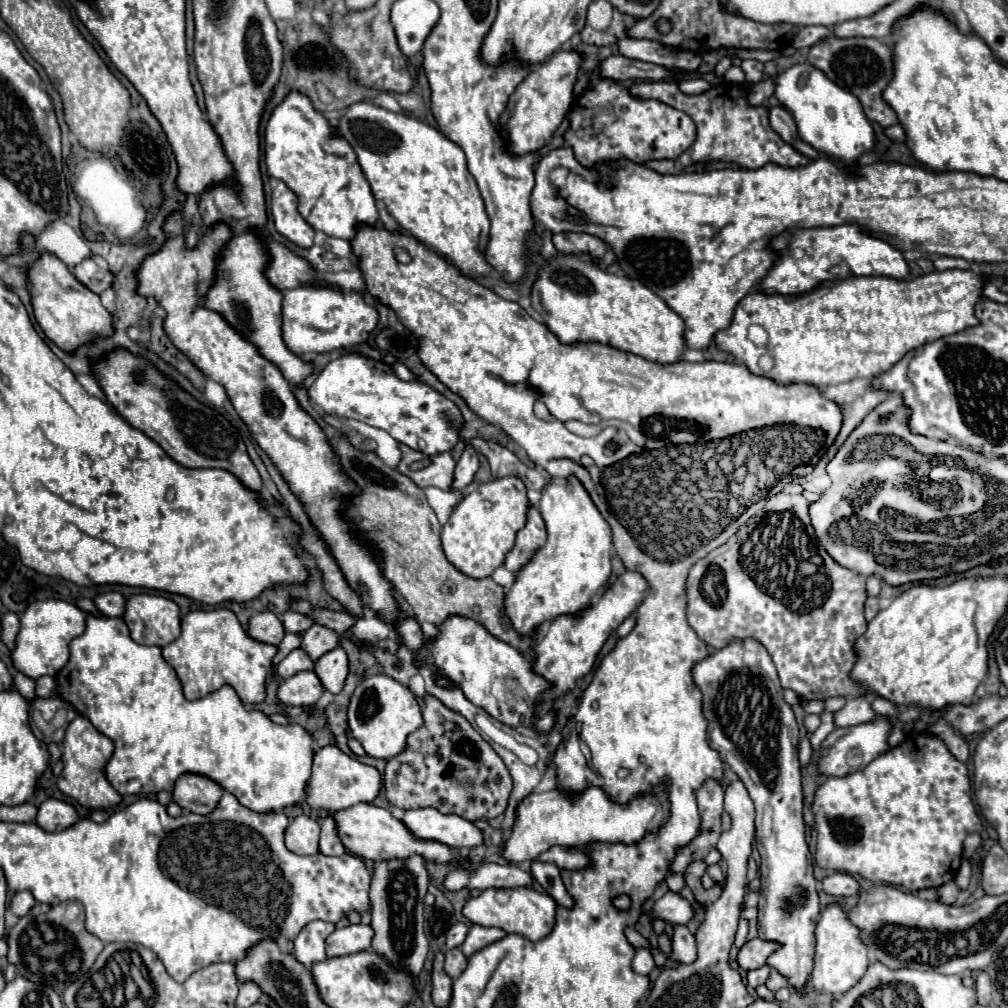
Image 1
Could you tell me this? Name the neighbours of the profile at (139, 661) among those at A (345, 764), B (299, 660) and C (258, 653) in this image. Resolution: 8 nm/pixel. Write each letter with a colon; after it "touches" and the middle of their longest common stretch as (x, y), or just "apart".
A: touches (310, 775)
B: apart
C: touches (208, 693)

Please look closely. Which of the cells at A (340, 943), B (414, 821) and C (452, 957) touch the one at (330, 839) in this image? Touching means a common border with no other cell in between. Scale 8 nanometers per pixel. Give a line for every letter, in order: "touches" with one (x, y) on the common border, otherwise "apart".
A: apart
B: apart
C: apart

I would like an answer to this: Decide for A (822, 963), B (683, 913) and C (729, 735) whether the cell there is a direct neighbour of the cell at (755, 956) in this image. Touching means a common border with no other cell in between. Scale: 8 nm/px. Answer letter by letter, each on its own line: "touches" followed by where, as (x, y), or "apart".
A: apart
B: apart
C: touches (775, 950)

